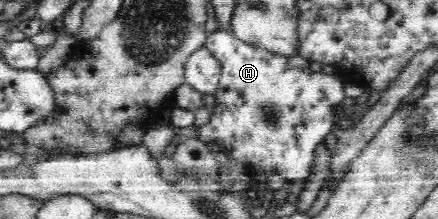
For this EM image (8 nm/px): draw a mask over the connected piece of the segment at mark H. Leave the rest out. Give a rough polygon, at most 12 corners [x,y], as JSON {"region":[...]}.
{"region":[[220,29],[228,159],[306,186],[349,104],[334,70]]}

